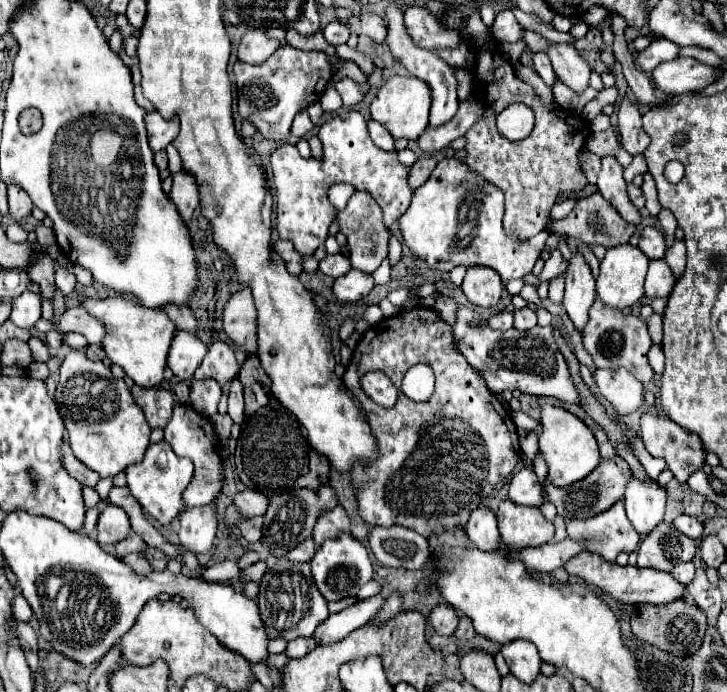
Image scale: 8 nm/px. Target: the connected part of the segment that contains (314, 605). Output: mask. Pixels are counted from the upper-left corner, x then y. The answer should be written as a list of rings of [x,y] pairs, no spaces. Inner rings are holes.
[[[277,560],[265,572],[265,576],[259,582],[257,606],[265,624],[267,638],[283,638],[287,642],[299,636],[311,636],[317,624],[321,624],[329,616],[327,602],[315,586],[309,564],[295,564],[289,560]]]

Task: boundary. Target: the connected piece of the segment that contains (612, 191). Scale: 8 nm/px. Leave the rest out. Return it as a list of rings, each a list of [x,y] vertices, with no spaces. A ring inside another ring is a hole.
[[[613,156],[601,158],[601,172],[597,180],[597,188],[605,200],[609,200],[617,212],[631,224],[639,222],[639,210],[627,198],[627,184],[623,180],[623,166]]]

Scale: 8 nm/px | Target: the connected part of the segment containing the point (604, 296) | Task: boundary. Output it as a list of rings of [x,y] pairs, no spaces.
[[[631,244],[607,250],[597,276],[597,296],[617,310],[633,306],[643,298],[647,266],[649,258]]]

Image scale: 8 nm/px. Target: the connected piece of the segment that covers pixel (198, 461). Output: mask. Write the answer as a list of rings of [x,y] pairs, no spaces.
[[[175,406],[175,420],[171,420],[165,428],[165,438],[169,440],[171,448],[175,450],[177,456],[185,456],[191,458],[195,464],[197,474],[193,476],[191,484],[187,486],[187,490],[183,492],[183,504],[185,510],[193,508],[193,506],[207,506],[219,492],[221,492],[221,460],[219,460],[219,440],[215,436],[215,430],[211,428],[211,422],[207,416],[193,412],[187,406]]]

